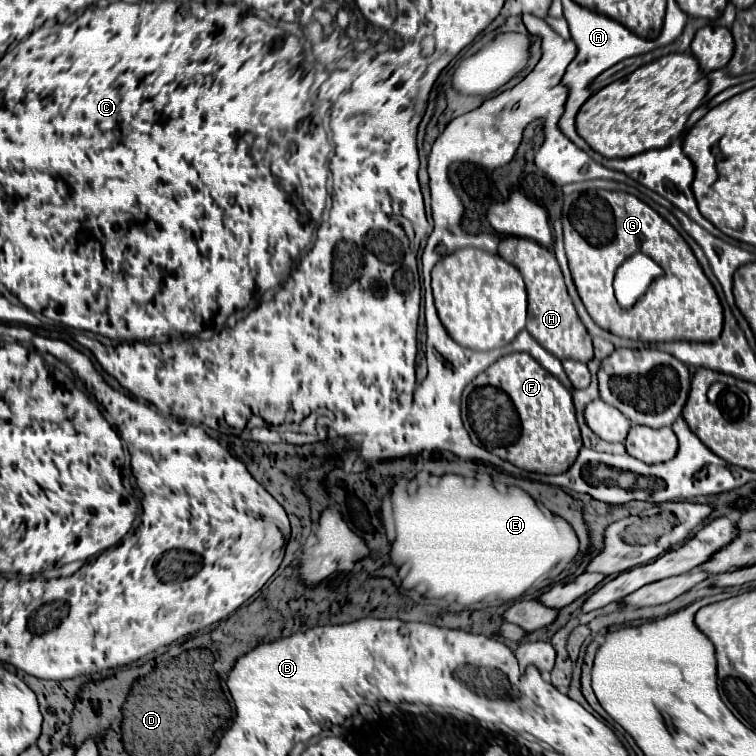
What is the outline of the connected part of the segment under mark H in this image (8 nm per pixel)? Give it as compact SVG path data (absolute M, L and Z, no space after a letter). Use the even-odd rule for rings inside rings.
M502 237L498 253L502 259L512 263L524 277L526 289L528 289L528 325L526 329L530 335L542 343L552 355L558 359L576 359L588 363L592 353L592 337L588 335L584 323L578 319L578 313L574 309L574 303L566 291L566 283L560 271L560 265L546 247L534 243L532 239L522 237Z

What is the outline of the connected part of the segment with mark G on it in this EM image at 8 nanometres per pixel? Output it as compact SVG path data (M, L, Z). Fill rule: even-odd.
M584 191L564 199L562 209L564 247L572 279L588 315L610 333L644 343L670 341L668 337L688 337L688 341L714 341L722 333L722 305L704 275L698 259L684 237L638 197L622 191ZM634 253L652 257L664 269L664 279L656 279L632 309L622 309L614 299L612 277L616 269Z

